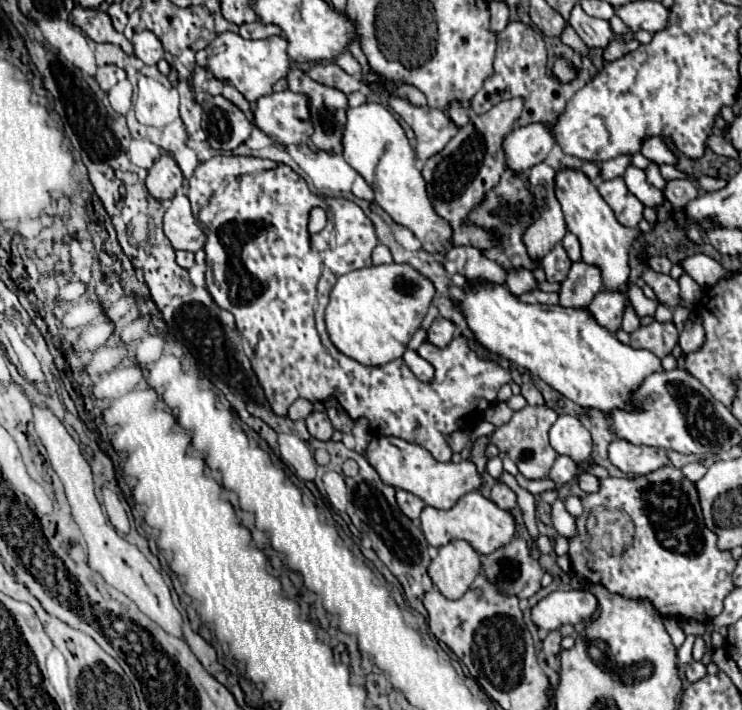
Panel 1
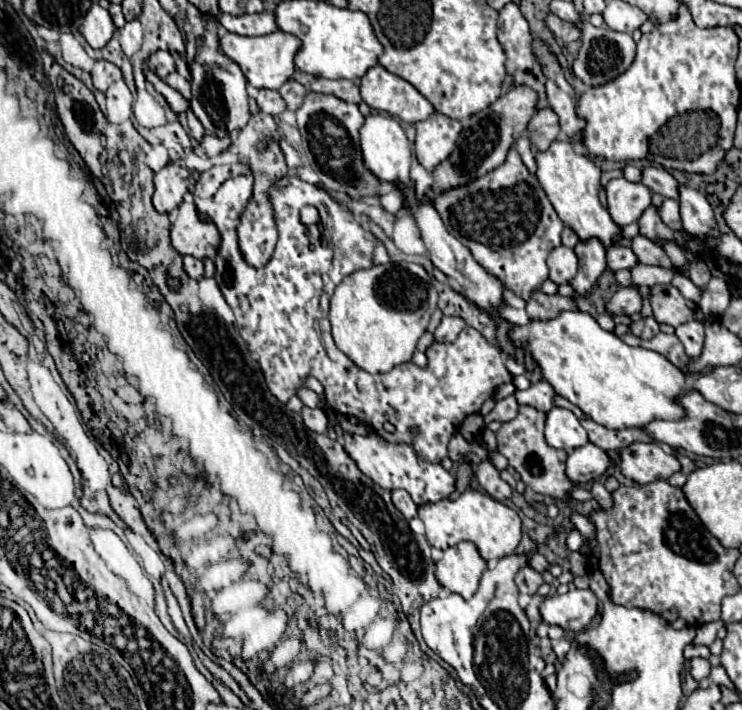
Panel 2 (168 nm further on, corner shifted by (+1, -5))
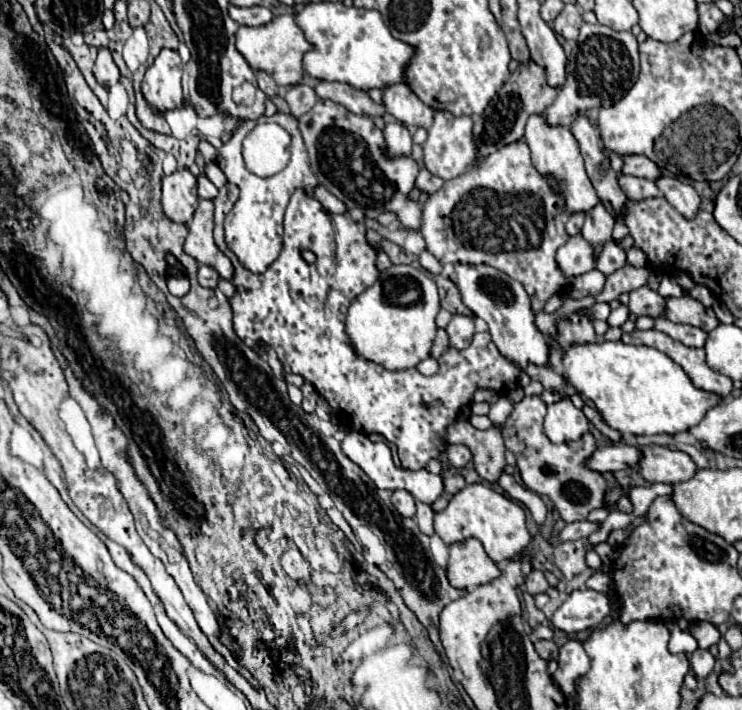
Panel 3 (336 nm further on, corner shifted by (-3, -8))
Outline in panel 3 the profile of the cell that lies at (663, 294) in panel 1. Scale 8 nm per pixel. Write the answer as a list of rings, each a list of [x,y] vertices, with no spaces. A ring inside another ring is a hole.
[[[669,297],[667,303],[665,303],[665,311],[663,311],[663,317],[673,321],[673,323],[687,323],[687,325],[693,325],[693,327],[699,327],[699,329],[705,329],[705,331],[711,331],[713,327],[719,325],[715,313],[707,307],[703,307],[699,301],[691,299],[691,297]]]

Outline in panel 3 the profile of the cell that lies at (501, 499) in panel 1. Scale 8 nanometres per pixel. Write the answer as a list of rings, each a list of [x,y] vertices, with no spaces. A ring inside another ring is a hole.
[[[455,421],[447,427],[447,441],[449,443],[463,443],[473,453],[475,471],[487,483],[497,483],[503,469],[505,469],[505,445],[501,431],[491,427],[487,431],[479,431],[471,427],[467,421]]]

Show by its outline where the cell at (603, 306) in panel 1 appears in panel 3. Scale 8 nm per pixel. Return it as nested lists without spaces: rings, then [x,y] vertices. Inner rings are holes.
[[[639,287],[639,289],[631,291],[629,295],[631,295],[629,311],[635,313],[637,317],[641,317],[641,315],[649,315],[649,317],[663,315],[665,299],[657,291],[653,291],[649,287]]]

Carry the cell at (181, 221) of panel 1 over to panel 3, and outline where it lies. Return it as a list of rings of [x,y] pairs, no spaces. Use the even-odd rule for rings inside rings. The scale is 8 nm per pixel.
[[[199,201],[193,219],[187,223],[189,235],[185,239],[185,253],[191,255],[197,263],[213,267],[223,279],[233,277],[233,265],[229,257],[213,241],[213,203]]]

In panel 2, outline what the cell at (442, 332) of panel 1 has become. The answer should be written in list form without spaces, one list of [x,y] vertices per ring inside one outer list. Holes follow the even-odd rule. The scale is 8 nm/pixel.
[[[443,316],[441,324],[435,330],[435,340],[437,342],[455,342],[459,332],[465,328],[465,322],[457,316]]]

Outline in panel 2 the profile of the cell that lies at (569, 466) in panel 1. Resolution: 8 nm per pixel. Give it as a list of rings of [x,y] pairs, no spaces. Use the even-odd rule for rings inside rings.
[[[587,442],[585,446],[569,452],[569,458],[565,464],[567,464],[567,476],[575,484],[585,484],[605,474],[605,470],[611,466],[611,458],[605,450]]]

